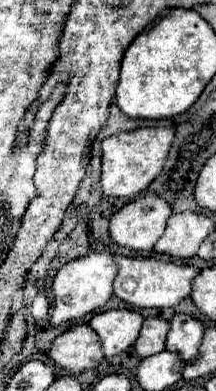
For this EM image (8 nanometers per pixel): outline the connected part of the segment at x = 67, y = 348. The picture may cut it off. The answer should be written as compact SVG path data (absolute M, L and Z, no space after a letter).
M88 323L72 325L68 331L58 335L50 349L50 359L70 373L82 373L98 367L102 361L102 345L96 331Z

